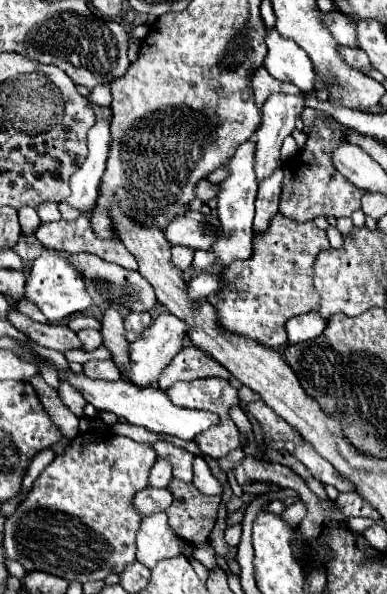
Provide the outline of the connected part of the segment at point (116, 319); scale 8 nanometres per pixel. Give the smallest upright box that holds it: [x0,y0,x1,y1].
[102,305,128,369]

